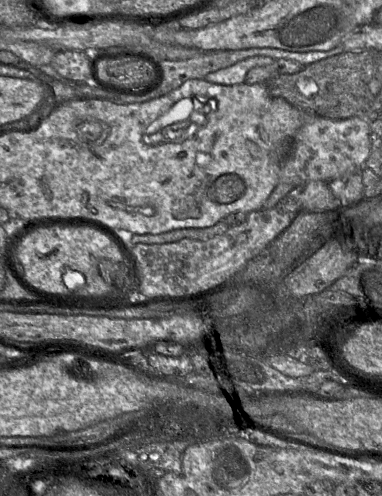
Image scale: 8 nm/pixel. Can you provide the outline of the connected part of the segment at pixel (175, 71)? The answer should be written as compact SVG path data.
M338 45L329 51L310 51L310 52L291 52L291 51L286 51L286 50L281 50L276 48L250 48L250 49L242 49L242 50L214 50L214 51L200 52L198 55L194 57L183 59L183 60L161 60L160 65L163 70L163 76L162 76L160 85L156 89L140 96L110 94L110 100L120 104L145 102L169 93L170 91L181 86L185 81L189 79L204 79L208 73L217 71L222 68L229 67L241 60L244 60L250 57L266 56L274 59L288 59L288 60L297 61L302 65L306 66L314 62L341 54L343 52L344 50L341 45Z

